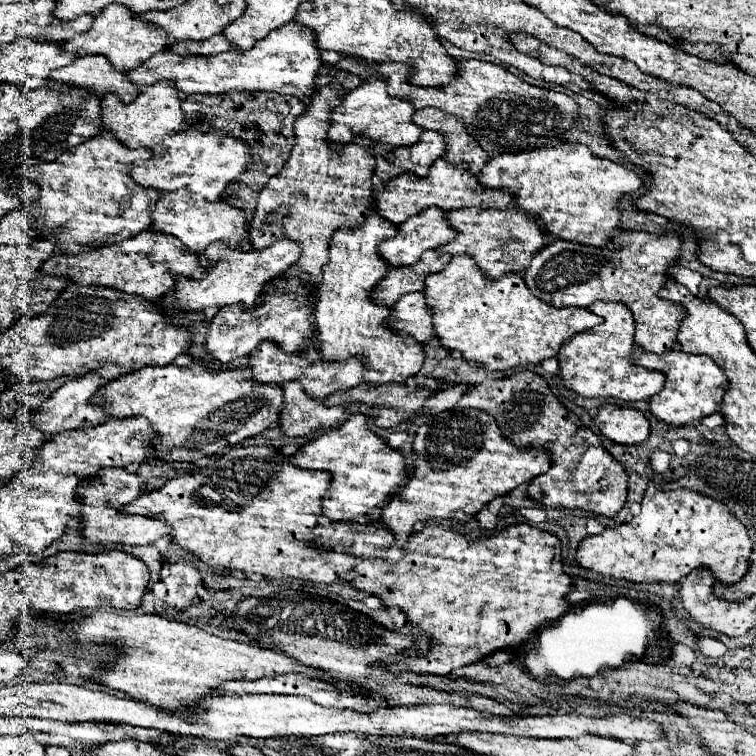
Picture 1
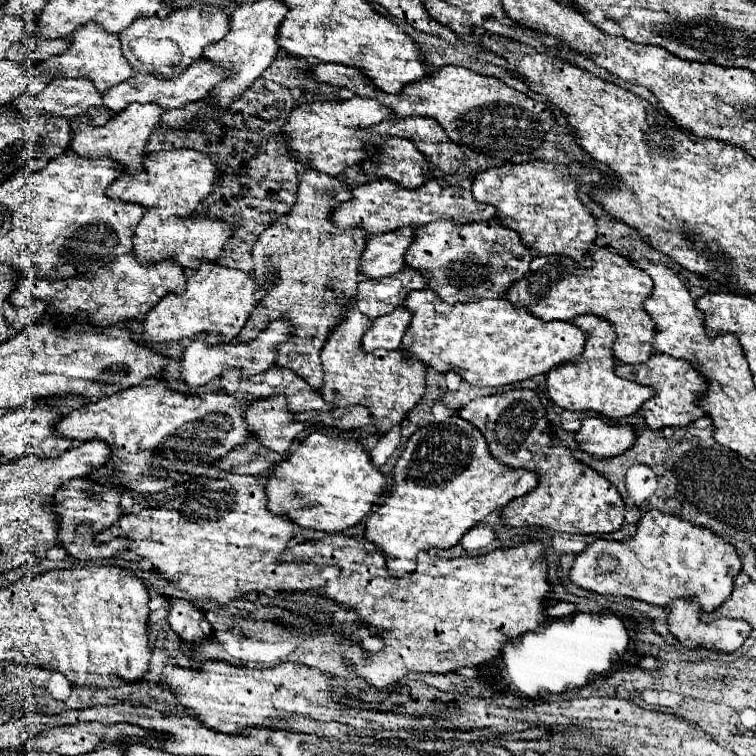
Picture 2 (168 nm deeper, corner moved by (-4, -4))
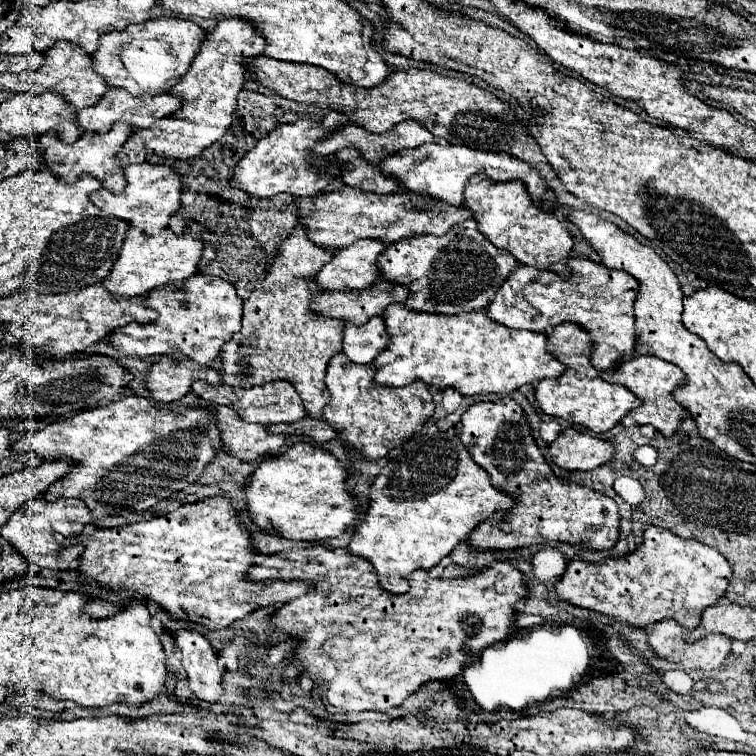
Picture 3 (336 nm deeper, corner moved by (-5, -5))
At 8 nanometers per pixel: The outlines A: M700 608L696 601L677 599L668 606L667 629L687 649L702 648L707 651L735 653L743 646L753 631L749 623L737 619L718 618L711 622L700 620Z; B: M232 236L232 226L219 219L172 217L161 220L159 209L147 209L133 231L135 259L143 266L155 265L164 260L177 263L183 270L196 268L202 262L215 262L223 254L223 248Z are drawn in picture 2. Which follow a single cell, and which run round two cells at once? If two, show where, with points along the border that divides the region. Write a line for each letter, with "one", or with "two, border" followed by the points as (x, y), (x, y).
A: one
B: one

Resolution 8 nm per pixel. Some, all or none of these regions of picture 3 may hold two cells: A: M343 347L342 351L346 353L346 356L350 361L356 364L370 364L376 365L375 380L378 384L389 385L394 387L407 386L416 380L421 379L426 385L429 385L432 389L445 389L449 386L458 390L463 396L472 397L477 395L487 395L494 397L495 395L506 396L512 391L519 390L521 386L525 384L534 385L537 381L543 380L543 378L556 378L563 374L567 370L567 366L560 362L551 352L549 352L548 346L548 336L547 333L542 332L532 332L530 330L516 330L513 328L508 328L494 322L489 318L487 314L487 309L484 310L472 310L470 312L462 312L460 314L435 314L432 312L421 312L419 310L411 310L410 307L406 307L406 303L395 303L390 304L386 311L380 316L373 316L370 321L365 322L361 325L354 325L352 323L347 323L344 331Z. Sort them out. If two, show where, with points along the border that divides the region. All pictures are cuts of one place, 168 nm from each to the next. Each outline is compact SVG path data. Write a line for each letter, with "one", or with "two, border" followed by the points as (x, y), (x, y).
A: two, border (381, 315), (389, 334), (389, 341), (372, 360), (373, 362)

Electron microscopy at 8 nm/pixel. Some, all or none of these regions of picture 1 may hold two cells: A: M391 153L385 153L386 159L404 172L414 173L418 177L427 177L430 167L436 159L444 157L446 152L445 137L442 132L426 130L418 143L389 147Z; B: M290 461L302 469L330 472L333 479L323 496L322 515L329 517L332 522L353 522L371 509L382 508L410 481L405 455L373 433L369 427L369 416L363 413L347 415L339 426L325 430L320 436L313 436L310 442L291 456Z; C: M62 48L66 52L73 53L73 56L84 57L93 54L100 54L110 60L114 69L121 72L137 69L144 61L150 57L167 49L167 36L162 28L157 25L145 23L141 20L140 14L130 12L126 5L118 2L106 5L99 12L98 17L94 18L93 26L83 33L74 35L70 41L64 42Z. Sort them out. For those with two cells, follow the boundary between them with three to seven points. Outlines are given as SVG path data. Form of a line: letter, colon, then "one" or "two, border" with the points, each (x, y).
A: one
B: one
C: one

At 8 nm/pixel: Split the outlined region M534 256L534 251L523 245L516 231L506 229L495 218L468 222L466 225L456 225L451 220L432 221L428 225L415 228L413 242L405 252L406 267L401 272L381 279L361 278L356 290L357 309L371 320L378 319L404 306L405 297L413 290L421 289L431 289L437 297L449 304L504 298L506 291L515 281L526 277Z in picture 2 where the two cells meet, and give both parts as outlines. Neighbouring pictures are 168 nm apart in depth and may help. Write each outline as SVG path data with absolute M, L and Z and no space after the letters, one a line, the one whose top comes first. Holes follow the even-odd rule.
M489 219L456 225L451 220L432 221L428 225L415 228L413 242L405 252L405 264L428 278L428 289L449 304L470 303L480 299L504 298L506 291L515 281L526 277L534 251L523 245L519 234L506 229L498 221Z
M406 266L399 273L390 277L383 277L381 279L366 279L361 278L356 290L356 304L357 309L369 319L378 319L383 315L387 315L396 309L404 306L405 297L413 290L428 289L428 278L424 274L419 273L412 267Z

